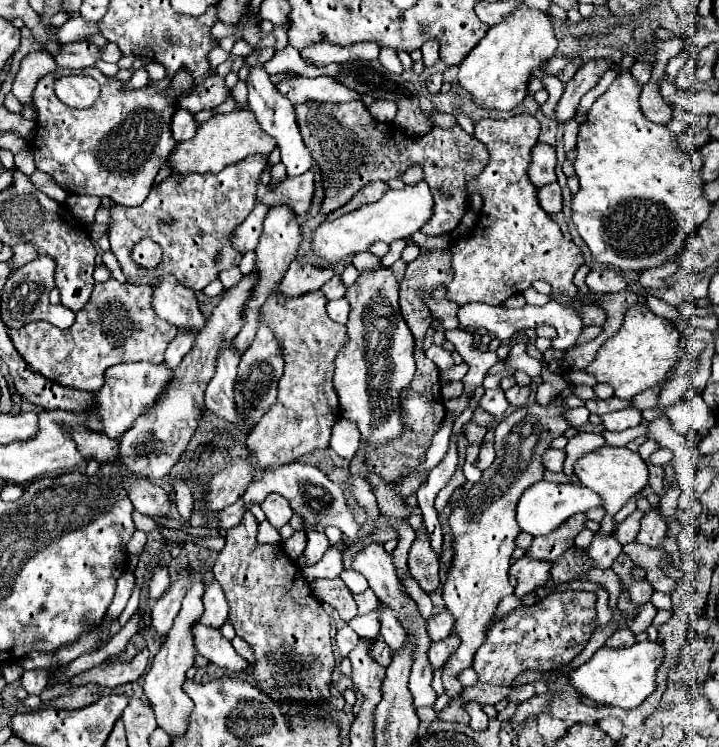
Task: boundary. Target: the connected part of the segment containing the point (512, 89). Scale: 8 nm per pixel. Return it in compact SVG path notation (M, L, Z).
M516 7L502 23L490 27L486 37L460 63L458 85L470 93L474 105L510 111L528 95L526 85L532 69L540 67L542 61L552 59L556 47L558 41L548 15L538 9Z

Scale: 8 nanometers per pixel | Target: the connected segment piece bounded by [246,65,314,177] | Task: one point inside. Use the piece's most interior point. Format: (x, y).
(275, 113)

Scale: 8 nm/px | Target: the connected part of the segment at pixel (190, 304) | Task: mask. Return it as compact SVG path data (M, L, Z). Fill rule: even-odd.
M160 277L160 287L154 287L152 309L158 317L178 329L200 331L206 323L206 317L198 309L196 293L178 283L174 277Z

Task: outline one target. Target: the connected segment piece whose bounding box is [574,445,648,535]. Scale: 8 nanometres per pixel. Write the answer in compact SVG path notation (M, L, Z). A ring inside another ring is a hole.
M604 445L600 449L590 451L590 453L582 455L580 459L576 459L574 477L580 481L580 485L584 485L584 487L588 487L600 495L602 507L606 509L606 517L600 523L600 533L606 535L606 533L614 531L614 525L610 525L610 521L616 515L616 511L620 511L622 505L632 495L636 495L644 485L648 485L648 467L642 461L642 457L638 453L632 453L630 449Z

